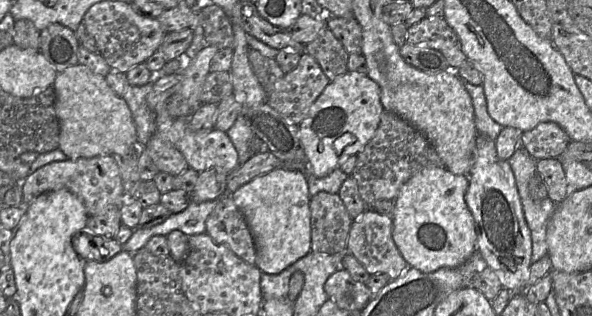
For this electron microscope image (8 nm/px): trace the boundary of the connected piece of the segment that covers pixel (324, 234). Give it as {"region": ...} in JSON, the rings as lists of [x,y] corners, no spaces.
{"region":[[[321,191],[310,199],[311,252],[336,254],[347,252],[353,223],[338,193]]]}

